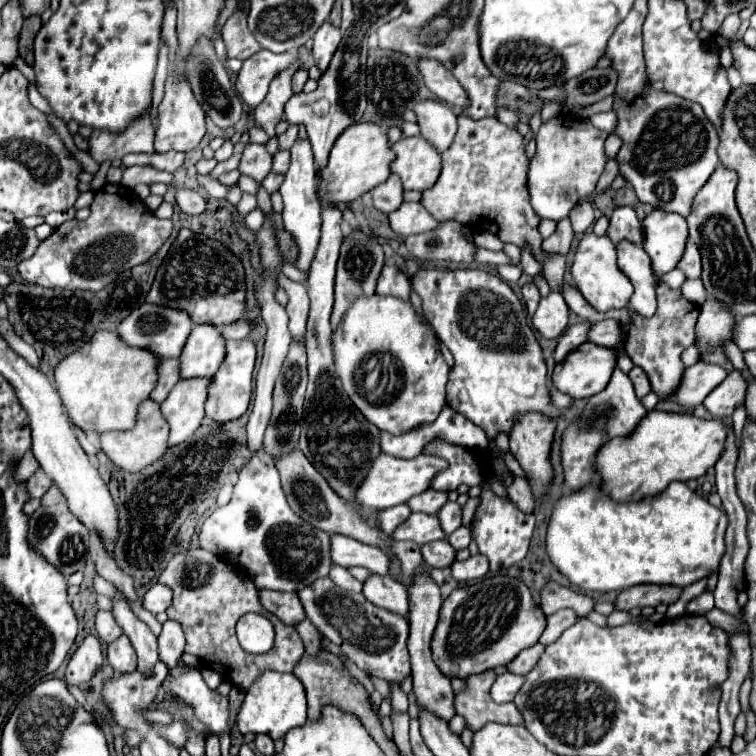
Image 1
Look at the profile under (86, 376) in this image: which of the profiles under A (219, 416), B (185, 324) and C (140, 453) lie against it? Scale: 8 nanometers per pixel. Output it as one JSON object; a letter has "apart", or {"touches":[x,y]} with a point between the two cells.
{"A":"apart","B":{"touches":[136,347]},"C":{"touches":[134,422]}}

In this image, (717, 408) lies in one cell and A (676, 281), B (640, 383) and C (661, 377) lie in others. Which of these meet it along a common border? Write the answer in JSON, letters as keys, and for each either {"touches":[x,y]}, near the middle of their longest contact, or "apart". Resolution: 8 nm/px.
{"A":"apart","B":"apart","C":"apart"}

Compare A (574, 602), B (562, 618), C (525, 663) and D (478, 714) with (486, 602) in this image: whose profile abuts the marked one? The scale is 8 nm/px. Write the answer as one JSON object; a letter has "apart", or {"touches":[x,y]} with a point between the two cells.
{"A":{"touches":[542,610]},"B":{"touches":[542,630]},"C":{"touches":[519,653]},"D":{"touches":[480,672]}}

